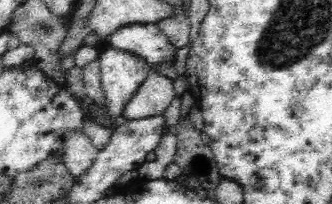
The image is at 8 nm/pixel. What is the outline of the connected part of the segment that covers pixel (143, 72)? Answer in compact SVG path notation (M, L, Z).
M107 47L98 58L101 65L101 86L105 92L104 112L121 123L127 100L141 87L152 72L146 60L139 55Z

